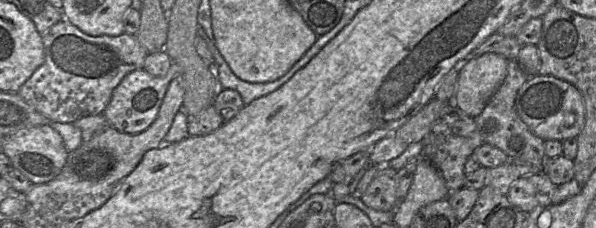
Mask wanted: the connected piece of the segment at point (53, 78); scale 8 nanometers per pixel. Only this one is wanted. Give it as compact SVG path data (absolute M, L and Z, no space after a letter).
M64 18L41 38L45 61L17 94L50 122L73 123L84 116L102 114L113 90L128 73L143 69L148 55L135 35L89 36Z

